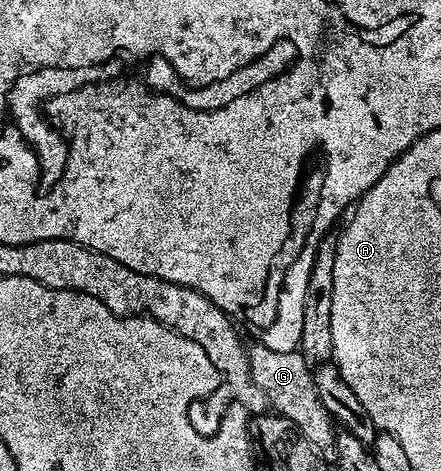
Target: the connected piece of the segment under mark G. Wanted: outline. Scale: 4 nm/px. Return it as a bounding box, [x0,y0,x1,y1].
[248,342,337,453]

